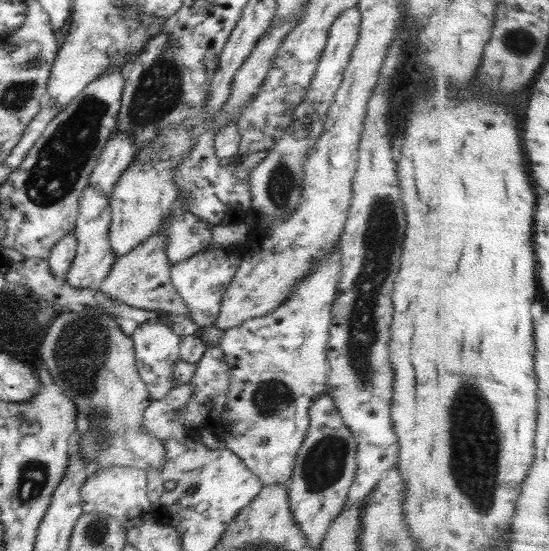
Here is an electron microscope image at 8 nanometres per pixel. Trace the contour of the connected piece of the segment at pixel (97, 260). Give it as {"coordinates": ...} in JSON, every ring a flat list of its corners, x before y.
{"coordinates":[[88,184,81,194,79,215,74,230,77,240,77,253,68,269,65,280,72,288,90,288,94,290,108,276,111,266,118,258,115,251,111,250,108,238,110,223,111,208,108,194,104,194,101,190]]}

